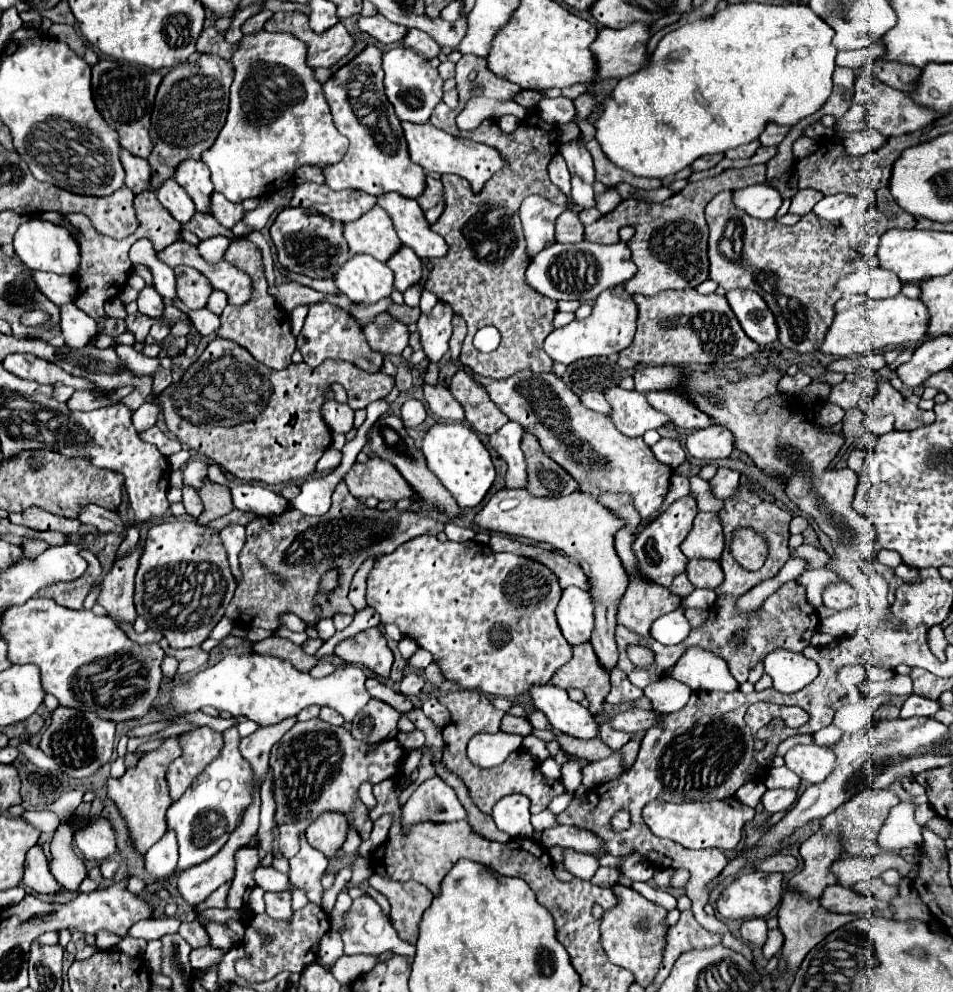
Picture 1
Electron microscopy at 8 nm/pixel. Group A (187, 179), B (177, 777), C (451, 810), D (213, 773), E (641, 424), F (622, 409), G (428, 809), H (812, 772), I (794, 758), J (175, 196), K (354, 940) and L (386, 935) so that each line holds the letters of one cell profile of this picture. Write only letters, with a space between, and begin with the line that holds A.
A
B
C G
D
E F
H I
J
K L

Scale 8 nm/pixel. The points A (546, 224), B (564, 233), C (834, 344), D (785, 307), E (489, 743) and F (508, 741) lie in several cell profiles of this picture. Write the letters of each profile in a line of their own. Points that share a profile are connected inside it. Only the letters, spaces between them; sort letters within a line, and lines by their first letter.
A
B
C
D
E F

